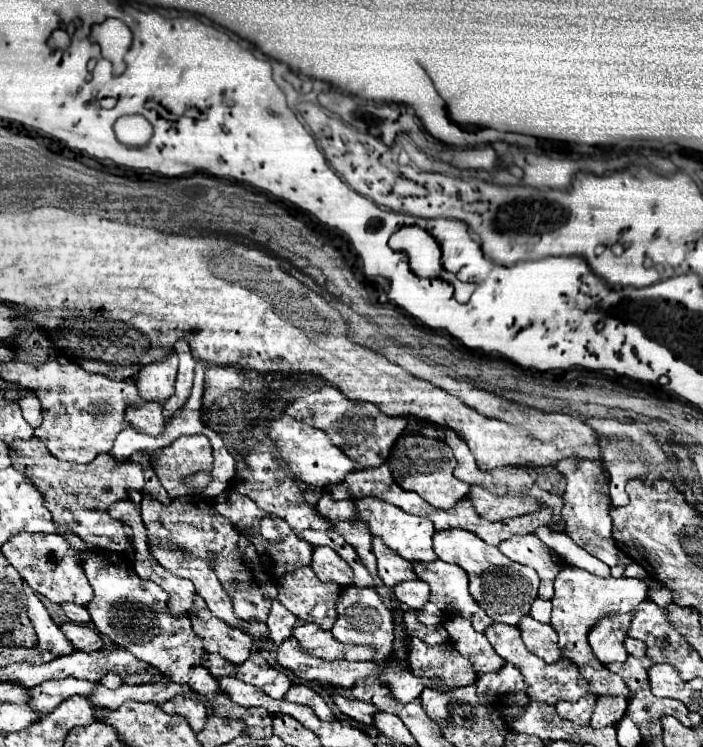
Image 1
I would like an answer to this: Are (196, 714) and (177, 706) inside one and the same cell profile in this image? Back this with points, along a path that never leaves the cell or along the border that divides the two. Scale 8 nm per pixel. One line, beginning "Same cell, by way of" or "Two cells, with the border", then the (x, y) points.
Same cell, by way of (188, 707)

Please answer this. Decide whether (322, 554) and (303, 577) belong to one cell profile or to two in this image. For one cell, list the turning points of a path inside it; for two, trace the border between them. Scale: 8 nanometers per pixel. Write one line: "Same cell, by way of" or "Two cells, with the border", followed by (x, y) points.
Two cells, with the border (311, 565), (313, 566), (316, 576), (320, 580), (322, 580), (322, 582), (334, 581), (338, 584), (343, 585), (343, 587)

